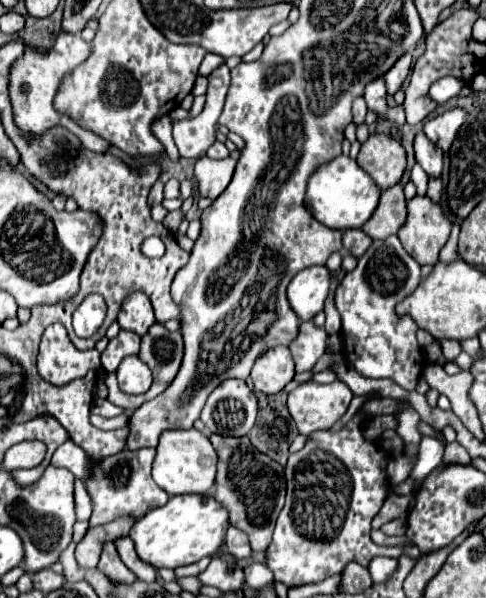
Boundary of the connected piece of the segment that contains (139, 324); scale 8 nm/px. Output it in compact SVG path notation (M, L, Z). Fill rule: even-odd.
M131 294L121 306L117 322L123 330L145 336L149 332L149 326L153 326L157 320L149 298L145 298L145 294Z

